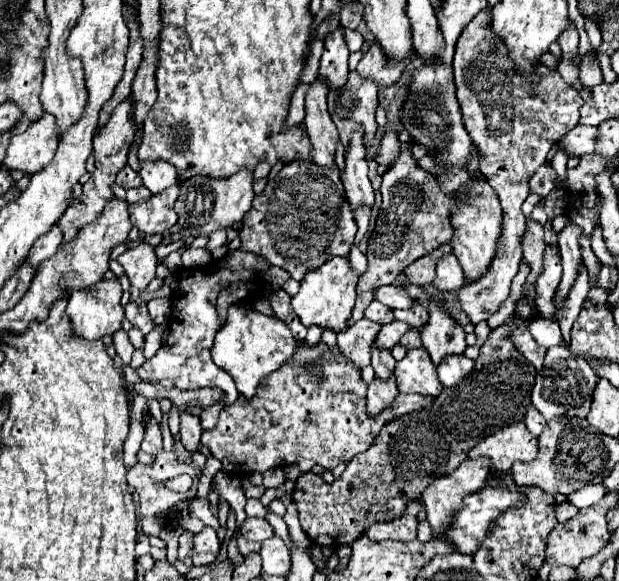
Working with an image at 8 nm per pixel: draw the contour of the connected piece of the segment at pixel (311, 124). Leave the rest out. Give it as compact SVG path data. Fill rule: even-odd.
M316 80L306 94L306 118L304 126L312 140L312 160L318 166L336 166L336 146L338 146L338 130L326 110L326 86Z

